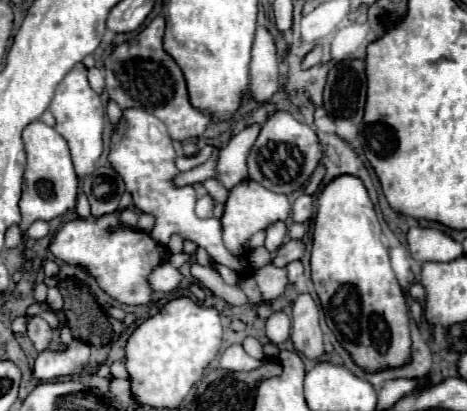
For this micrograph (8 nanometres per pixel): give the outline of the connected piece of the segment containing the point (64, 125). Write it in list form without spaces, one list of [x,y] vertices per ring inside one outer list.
[[[77,64],[63,78],[63,82],[57,86],[57,92],[55,92],[53,100],[51,100],[49,110],[57,120],[55,130],[69,144],[77,176],[85,178],[85,176],[93,174],[93,170],[97,166],[97,160],[99,160],[99,156],[103,152],[103,140],[101,140],[101,134],[103,134],[103,104],[101,104],[99,96],[91,90],[91,86],[87,82],[87,68],[83,64]]]

